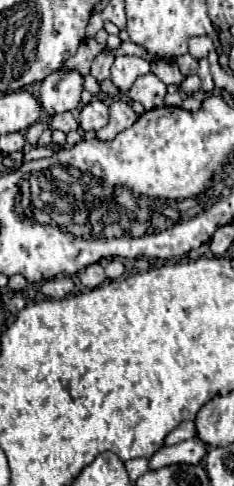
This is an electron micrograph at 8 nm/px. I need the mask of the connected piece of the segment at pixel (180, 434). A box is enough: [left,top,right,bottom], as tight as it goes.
[165,421,197,445]

